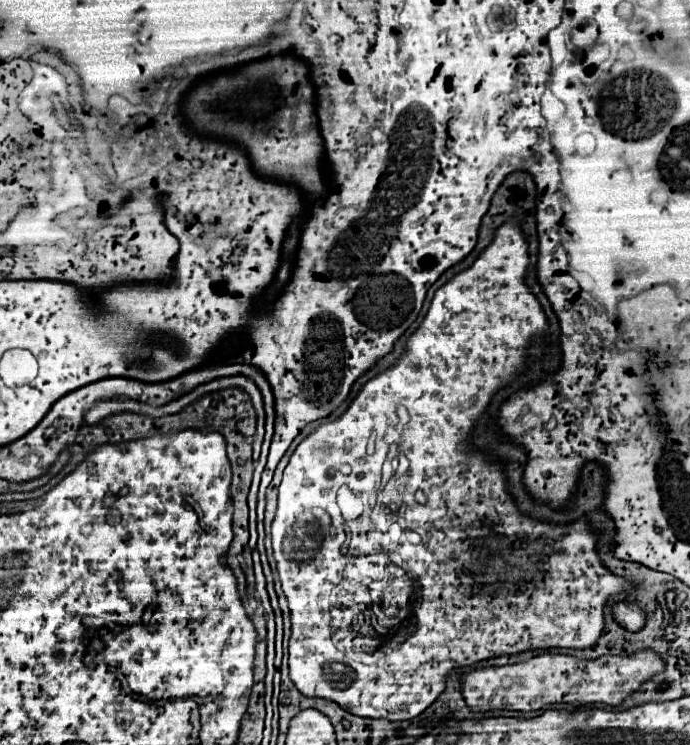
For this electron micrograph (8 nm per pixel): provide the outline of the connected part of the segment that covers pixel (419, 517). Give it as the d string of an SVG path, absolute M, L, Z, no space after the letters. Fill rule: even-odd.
M507 221L505 225L501 225L495 233L495 241L481 253L481 257L473 263L473 267L469 267L467 271L455 275L447 285L443 285L435 297L433 297L433 303L429 307L429 313L425 317L425 321L421 323L421 327L409 337L407 341L407 353L403 355L403 359L383 371L381 375L373 377L371 381L365 383L365 387L361 389L361 393L355 397L355 401L349 405L349 409L343 413L341 419L333 421L333 423L325 423L321 425L315 433L311 433L299 447L297 451L293 453L289 465L285 467L285 473L283 473L283 481L279 485L279 507L277 507L277 515L273 519L273 553L275 553L275 561L277 561L277 573L279 573L279 581L281 581L281 587L283 587L283 593L289 601L289 611L291 611L291 639L289 639L289 677L291 681L295 683L295 687L305 695L305 697L321 697L321 699L327 699L327 701L335 701L337 705L341 705L341 709L349 711L351 715L357 715L357 717L369 717L369 719L389 719L389 721L407 721L407 719L413 719L417 717L419 713L423 713L435 699L439 693L443 693L445 689L445 679L449 675L449 671L461 667L461 665L473 665L477 661L483 661L483 659L491 659L491 657L499 657L499 655L513 655L513 653L521 653L521 651L529 651L529 649L545 649L545 647L571 647L571 649L587 649L591 647L601 631L603 631L603 607L607 603L607 599L611 595L617 595L625 589L631 589L629 581L625 581L623 577L615 577L611 571L607 571L603 567L603 563L599 561L599 555L595 551L595 533L591 531L591 527L587 525L585 519L579 519L577 523L569 525L569 527L551 527L547 523L541 523L541 521L535 521L535 519L529 519L525 515L519 513L519 509L515 507L515 501L511 499L511 495L505 491L505 477L503 477L503 471L501 471L501 465L499 463L489 463L489 457L481 455L481 453L473 453L469 449L469 445L465 443L469 439L469 429L473 427L475 419L485 411L485 407L489 405L489 399L495 395L495 391L505 385L509 379L513 379L521 369L523 369L523 363L525 363L525 347L529 343L529 339L533 335L539 335L539 333L545 333L547 331L547 319L539 307L539 301L535 299L535 295L529 291L527 285L523 285L523 275L525 275L525 269L529 265L529 257L527 257L527 243L519 231L519 227L515 225L515 221ZM411 423L415 423L415 429L413 429L413 451L417 453L417 463L413 459L413 465L411 469L431 469L431 501L427 505L419 505L419 503L411 503L415 501L415 497L411 497L411 493L417 493L413 491L413 485L411 485L411 479L409 479L409 487L407 487L407 493L409 497L397 497L405 493L405 485L401 485L395 495L393 495L393 489L389 493L385 493L385 487L387 483L391 483L393 479L401 477L403 473L407 473L409 469L409 459L403 451L403 435L401 431L409 429ZM439 483L447 483L447 499L443 497L443 489L437 489L441 487ZM343 489L343 505L339 503L339 491ZM483 525L489 525L491 531L483 531L485 537L507 537L509 539L509 545L515 549L525 549L527 543L531 541L539 541L543 539L545 541L545 547L543 547L543 557L551 557L551 561L555 561L555 573L559 573L559 585L563 585L563 593L559 593L555 597L555 601L559 601L559 605L551 605L551 609L547 605L543 605L543 617L527 617L527 621L512 621L516 618L516 615L511 615L509 619L503 619L503 601L511 601L511 597L503 597L503 594L489 593L481 599L487 599L487 601L475 601L475 605L459 605L453 601L455 599L471 599L475 595L483 595L481 587L485 585L485 575L475 567L475 561L477 559L487 559L491 555L497 555L499 551L491 551L491 547L487 543L471 543L473 539L477 537L467 537L471 535L473 531L467 531L467 529L481 529ZM407 533L415 533L419 535L419 541L417 543L411 543ZM445 567L447 567L447 577L451 575L459 575L463 577L463 581L459 583L455 579L455 583L451 583L451 579L447 579L447 593L441 595L441 581L443 581L443 573L445 573ZM329 595L331 595L331 635L329 635ZM497 597L501 600L501 604L493 603L493 599ZM371 653L375 653L375 661L373 663L361 663L361 661L367 661L367 657L371 657Z

